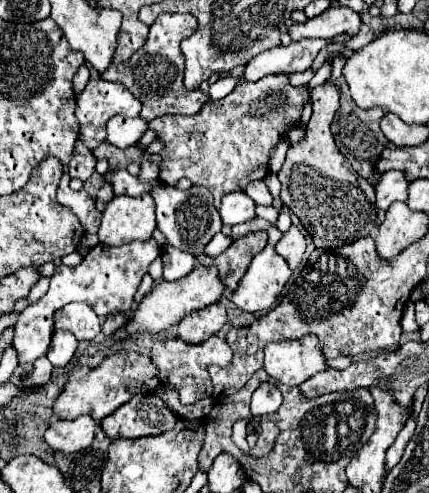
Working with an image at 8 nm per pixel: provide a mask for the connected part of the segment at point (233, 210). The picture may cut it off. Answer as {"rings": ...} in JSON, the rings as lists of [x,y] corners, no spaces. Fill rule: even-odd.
{"rings":[[[235,192],[235,194],[225,194],[223,196],[219,214],[221,214],[223,224],[235,226],[235,224],[241,224],[241,222],[247,222],[247,220],[255,218],[257,216],[255,208],[257,208],[255,200],[251,200],[245,192]]]}

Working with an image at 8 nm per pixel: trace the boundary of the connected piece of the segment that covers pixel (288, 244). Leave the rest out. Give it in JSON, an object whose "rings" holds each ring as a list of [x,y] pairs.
{"rings":[[[291,226],[289,232],[283,234],[279,244],[275,246],[275,250],[289,262],[291,270],[297,270],[301,266],[305,248],[307,248],[307,240],[305,240],[303,232],[297,226]]]}

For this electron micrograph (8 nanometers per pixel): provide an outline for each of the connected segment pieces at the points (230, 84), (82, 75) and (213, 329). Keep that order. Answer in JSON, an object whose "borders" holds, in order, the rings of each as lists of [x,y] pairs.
{"borders":[[[[225,76],[221,80],[217,80],[215,84],[211,84],[211,90],[209,90],[209,96],[211,100],[219,100],[219,98],[225,98],[233,88],[235,88],[237,80],[231,78],[231,76]]],[[[83,64],[83,66],[77,70],[75,78],[73,78],[73,90],[75,90],[75,94],[79,94],[79,92],[85,88],[87,80],[89,80],[89,68],[87,68],[87,64]]],[[[219,302],[197,310],[179,322],[179,338],[187,344],[199,344],[215,336],[227,322],[227,310]]]]}

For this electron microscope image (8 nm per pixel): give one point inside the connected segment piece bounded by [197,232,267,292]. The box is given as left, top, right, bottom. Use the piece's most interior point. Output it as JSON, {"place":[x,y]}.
{"place":[233,263]}

